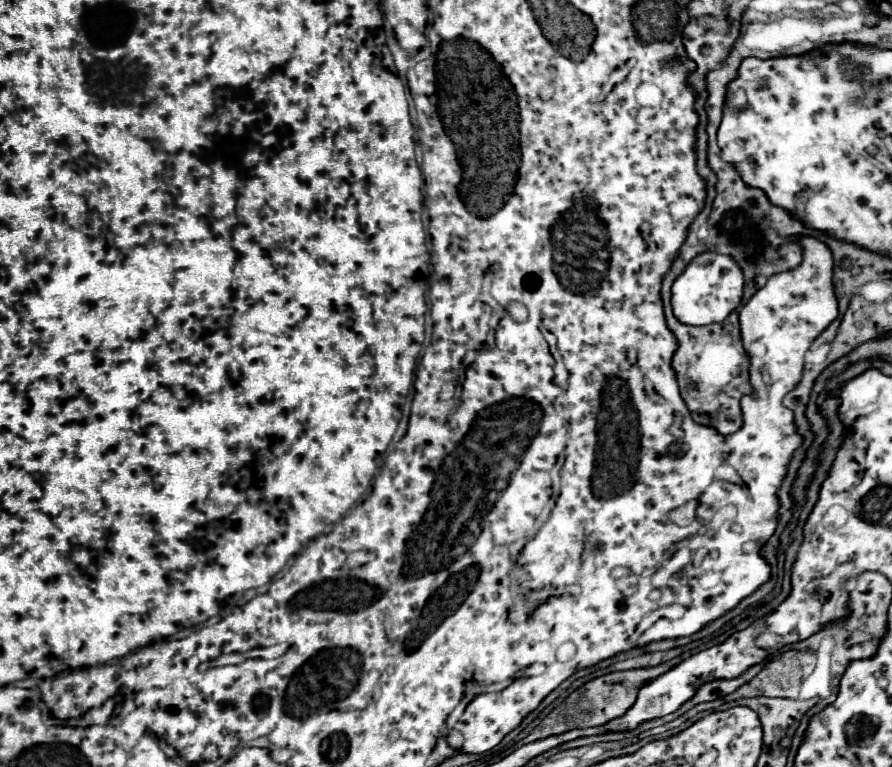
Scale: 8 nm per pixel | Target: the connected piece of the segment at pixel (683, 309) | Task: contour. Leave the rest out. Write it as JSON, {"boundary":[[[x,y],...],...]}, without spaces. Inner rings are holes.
{"boundary":[[[716,252],[698,254],[684,274],[672,284],[672,308],[680,322],[692,326],[704,326],[712,322],[722,322],[742,300],[744,276],[742,268],[732,260],[732,256],[720,256]]]}

